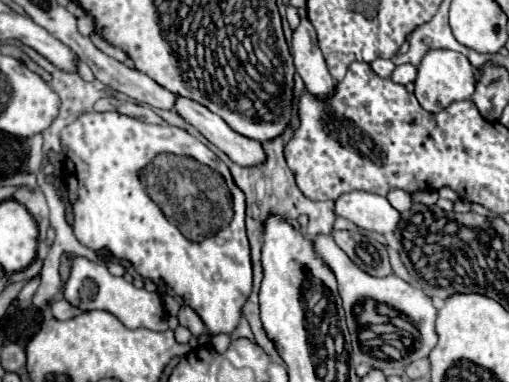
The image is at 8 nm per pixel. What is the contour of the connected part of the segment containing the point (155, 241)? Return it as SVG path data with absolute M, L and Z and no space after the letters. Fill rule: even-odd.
M84 113L78 117L76 123L68 125L62 131L62 145L66 147L66 187L68 187L68 199L74 209L74 235L80 243L94 251L106 251L114 255L116 259L128 261L136 273L140 273L144 279L164 279L166 285L170 285L176 295L184 299L186 305L190 305L198 317L204 321L206 329L210 335L226 333L230 335L242 317L242 307L246 299L252 293L252 265L250 265L250 245L246 239L246 227L244 227L244 211L246 211L246 201L244 193L234 185L234 179L230 177L228 167L220 161L218 157L196 137L192 137L188 131L172 125L152 125L144 123L138 119L132 119L128 115L120 113ZM160 153L174 153L174 155L184 155L192 157L202 165L208 165L210 169L218 171L234 201L234 217L222 233L208 237L206 241L194 243L186 241L182 233L178 233L178 227L170 221L166 221L164 213L158 209L158 205L148 197L142 181L140 181L140 171Z

